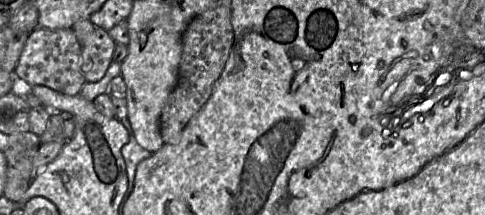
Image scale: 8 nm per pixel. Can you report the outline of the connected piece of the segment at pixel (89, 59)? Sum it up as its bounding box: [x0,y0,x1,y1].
[81,28,115,82]

